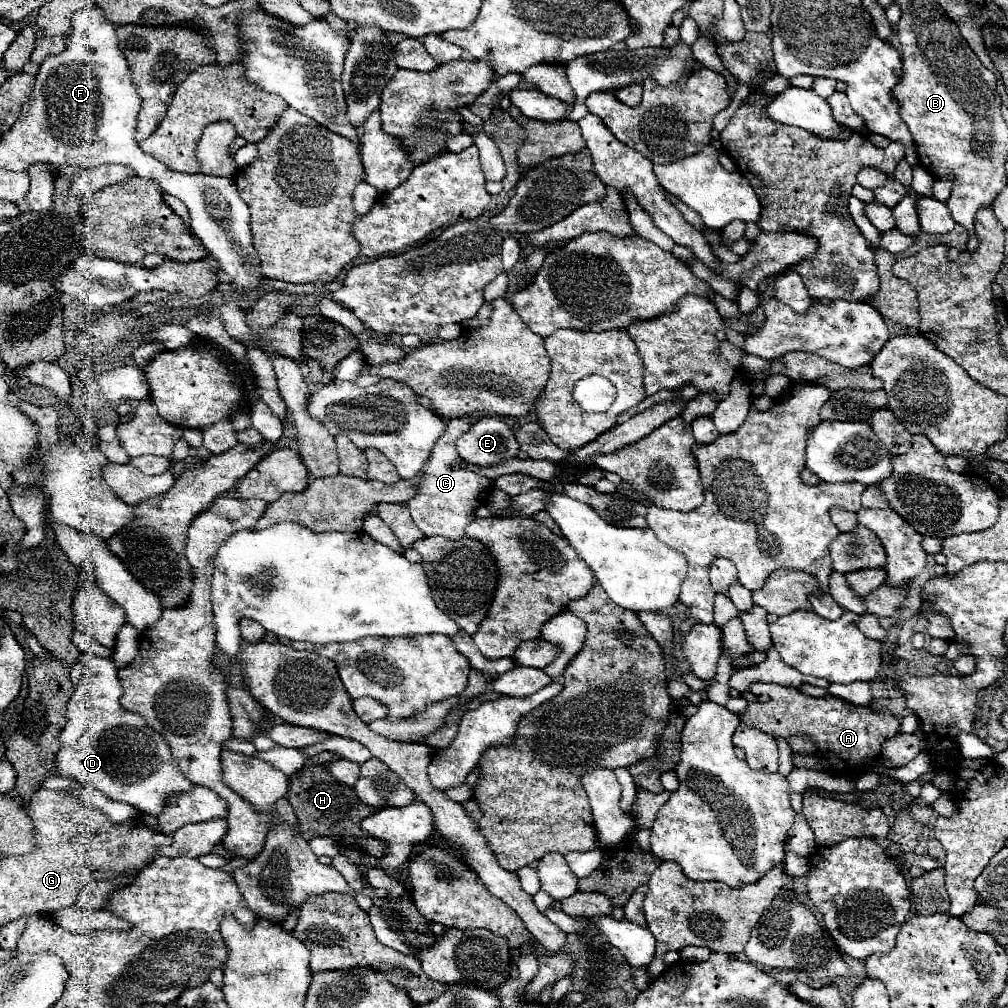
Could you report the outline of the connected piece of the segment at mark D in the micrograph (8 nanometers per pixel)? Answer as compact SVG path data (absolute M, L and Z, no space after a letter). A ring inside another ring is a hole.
M82 653L80 657L84 661L84 673L66 705L66 725L60 733L62 747L56 753L56 773L58 777L74 779L78 785L94 787L112 801L128 803L142 813L158 817L172 795L192 791L196 785L180 771L178 761L170 755L168 741L142 715L130 713L120 705L122 685L112 661L90 653Z

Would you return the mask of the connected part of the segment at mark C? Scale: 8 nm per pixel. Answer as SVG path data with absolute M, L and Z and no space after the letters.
M470 417L448 419L446 433L432 447L432 453L422 469L422 475L416 481L418 493L410 501L406 501L406 507L408 507L414 523L426 537L440 535L440 537L446 537L452 541L464 537L464 529L474 521L474 509L484 505L484 497L486 497L488 489L492 487L492 481L488 477L482 477L482 475L466 469L460 463L462 461L460 455L456 453L454 443L464 431L468 431L470 425L472 425Z

